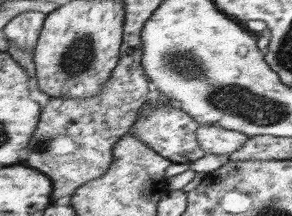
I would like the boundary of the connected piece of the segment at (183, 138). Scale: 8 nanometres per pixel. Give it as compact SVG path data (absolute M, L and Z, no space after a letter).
M145 104L141 110L144 114L135 122L132 133L151 149L158 151L164 158L171 159L173 163L190 164L204 156L205 153L199 147L195 135L198 123L181 111L178 104L165 104L153 109L149 104Z

